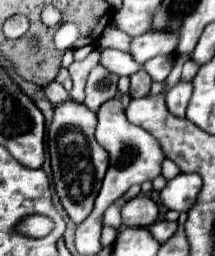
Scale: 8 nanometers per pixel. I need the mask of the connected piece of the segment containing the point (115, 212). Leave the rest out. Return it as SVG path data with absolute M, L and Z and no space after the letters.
M112 204L106 214L104 214L104 224L106 226L114 226L114 228L120 228L120 206L118 204Z

